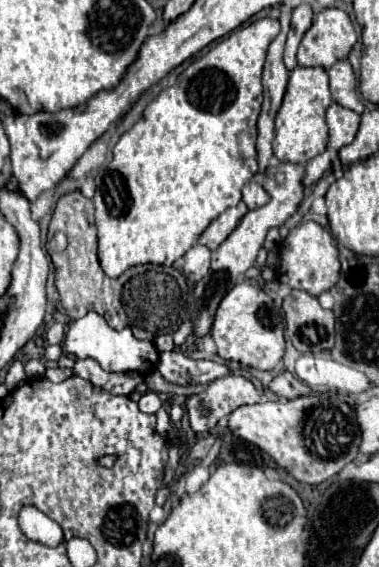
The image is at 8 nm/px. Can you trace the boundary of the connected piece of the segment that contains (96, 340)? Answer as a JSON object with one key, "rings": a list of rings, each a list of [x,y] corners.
{"rings":[[[88,311],[84,317],[70,323],[70,327],[64,335],[64,349],[68,353],[76,355],[78,359],[90,357],[90,359],[98,361],[104,371],[112,371],[112,373],[132,373],[134,371],[142,377],[148,377],[150,373],[154,373],[158,357],[160,357],[160,353],[152,341],[136,339],[132,335],[130,327],[124,327],[122,331],[108,327],[106,319],[102,315],[98,315],[96,311]]]}

